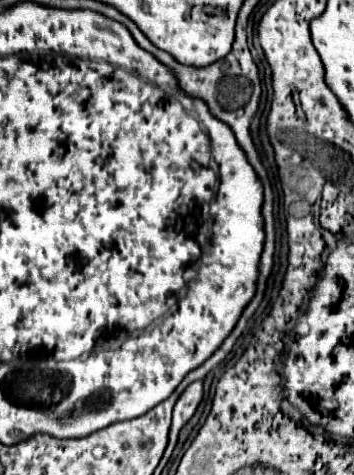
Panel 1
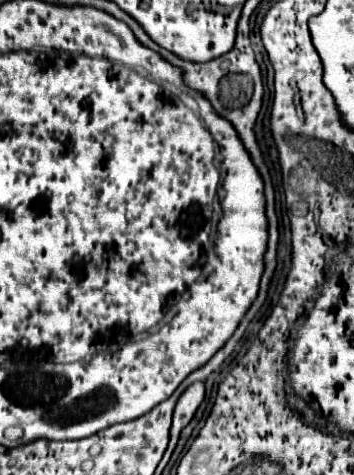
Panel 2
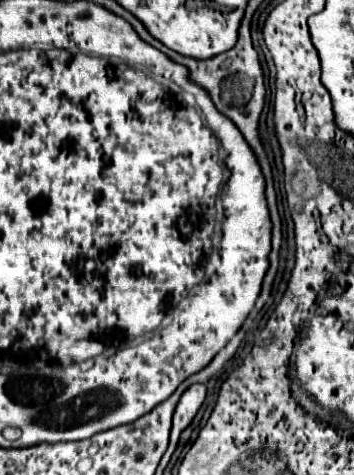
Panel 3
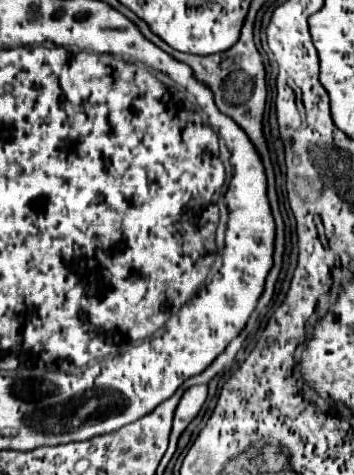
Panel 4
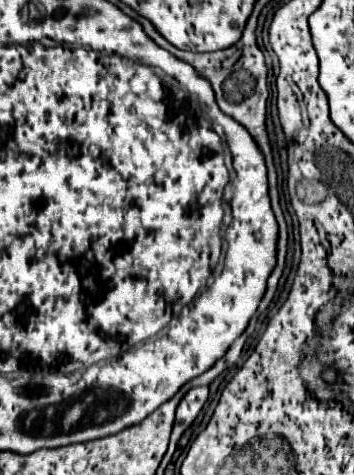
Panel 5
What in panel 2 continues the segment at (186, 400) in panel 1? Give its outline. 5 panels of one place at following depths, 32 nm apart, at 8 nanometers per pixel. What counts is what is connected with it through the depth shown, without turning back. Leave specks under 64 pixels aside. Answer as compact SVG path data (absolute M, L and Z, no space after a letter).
M194 382L178 400L176 408L174 408L174 420L172 420L172 428L170 428L170 444L178 442L178 436L182 432L184 426L188 426L188 422L194 418L198 406L204 400L204 384L202 382Z

